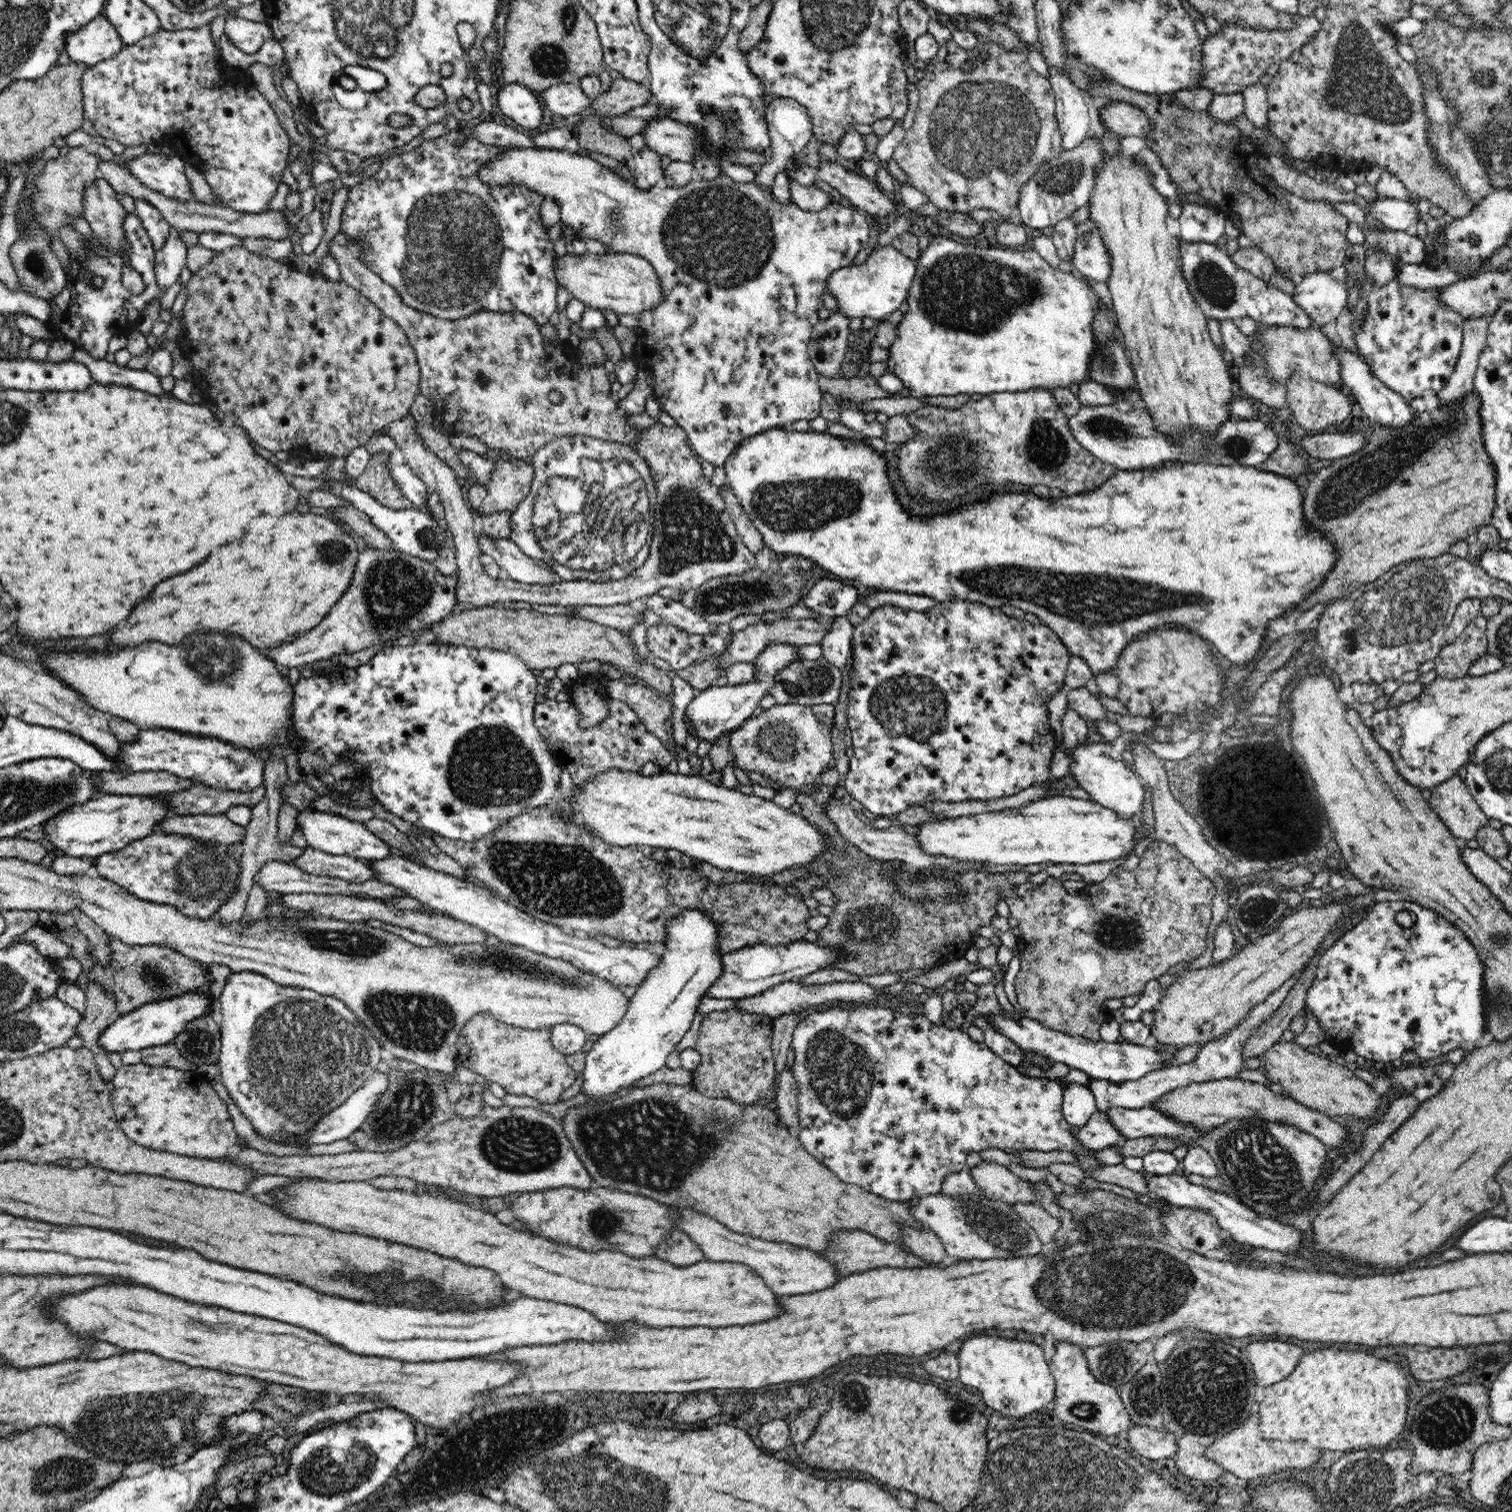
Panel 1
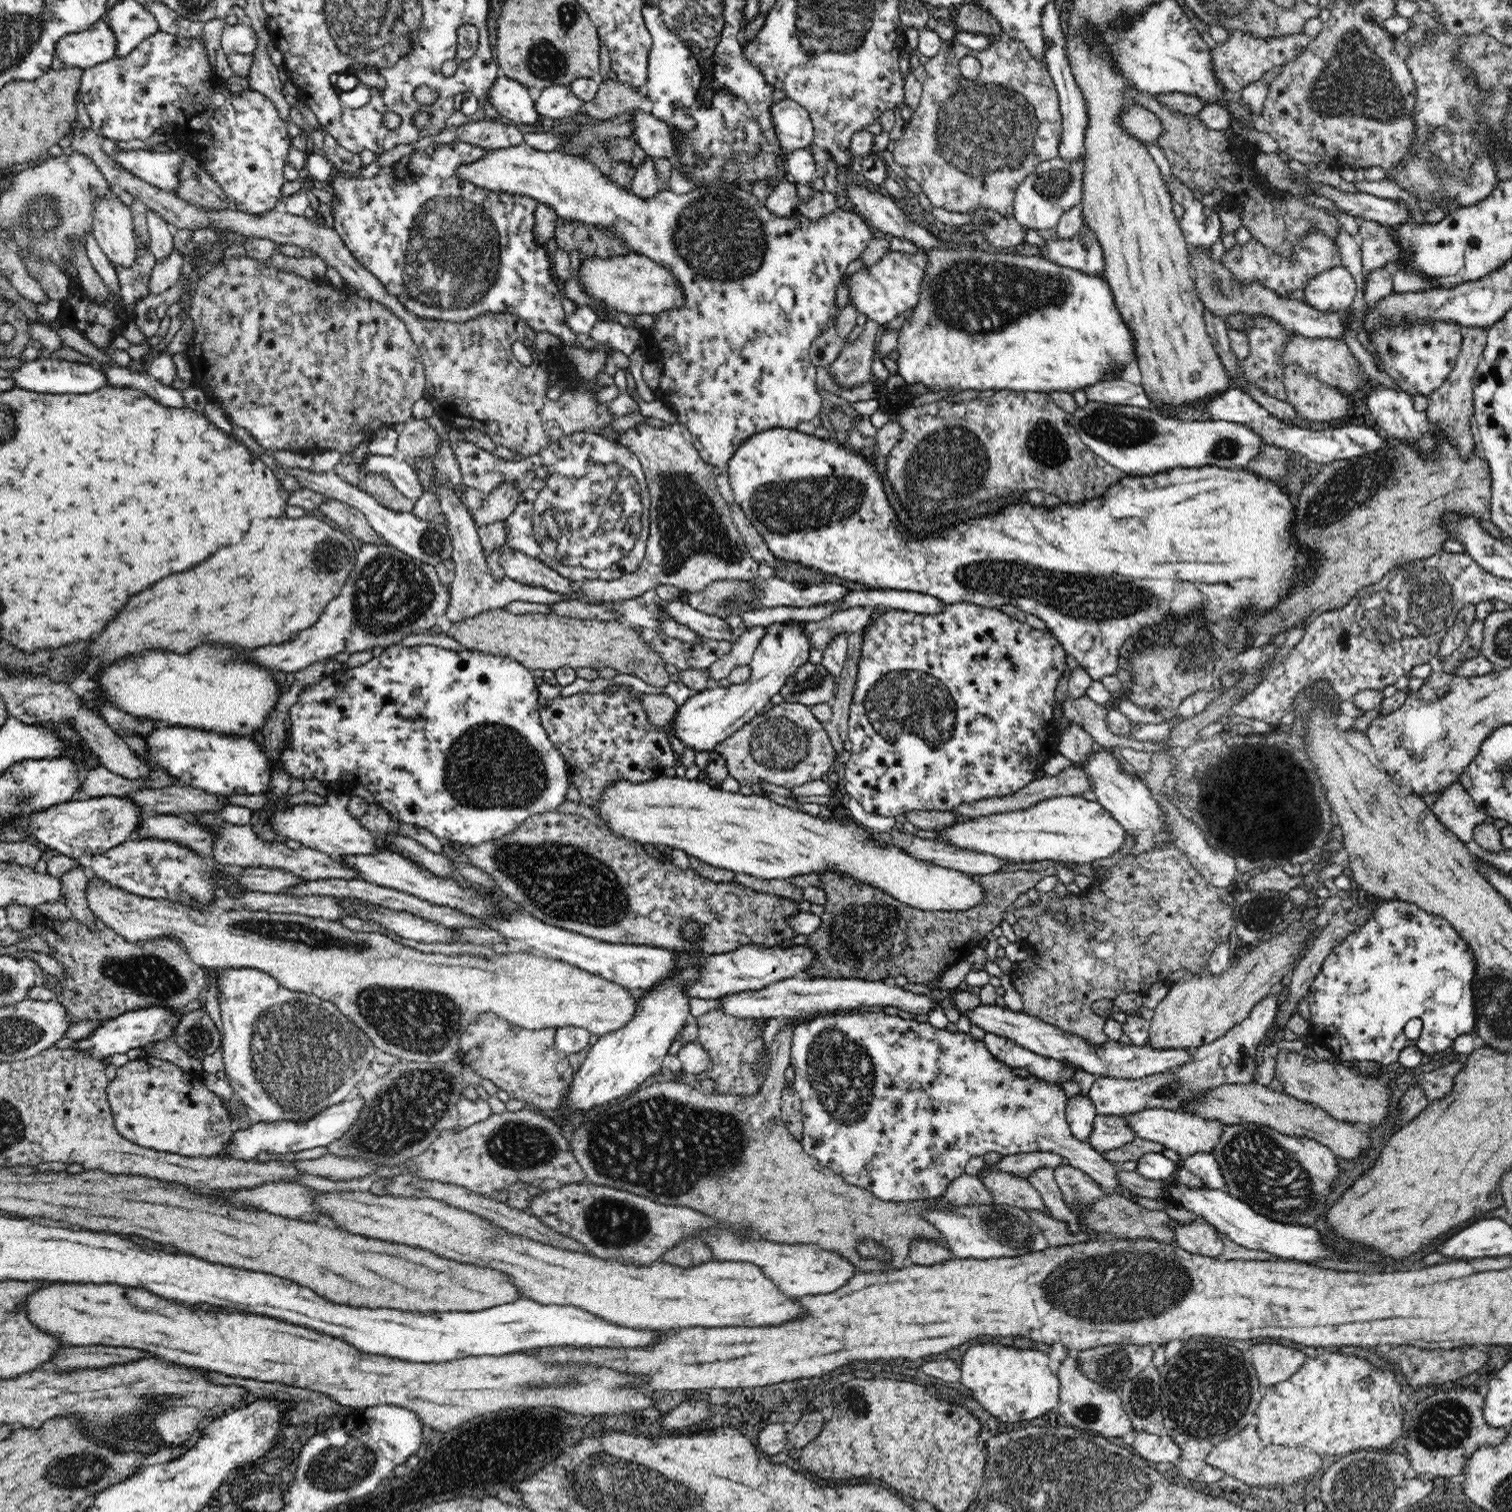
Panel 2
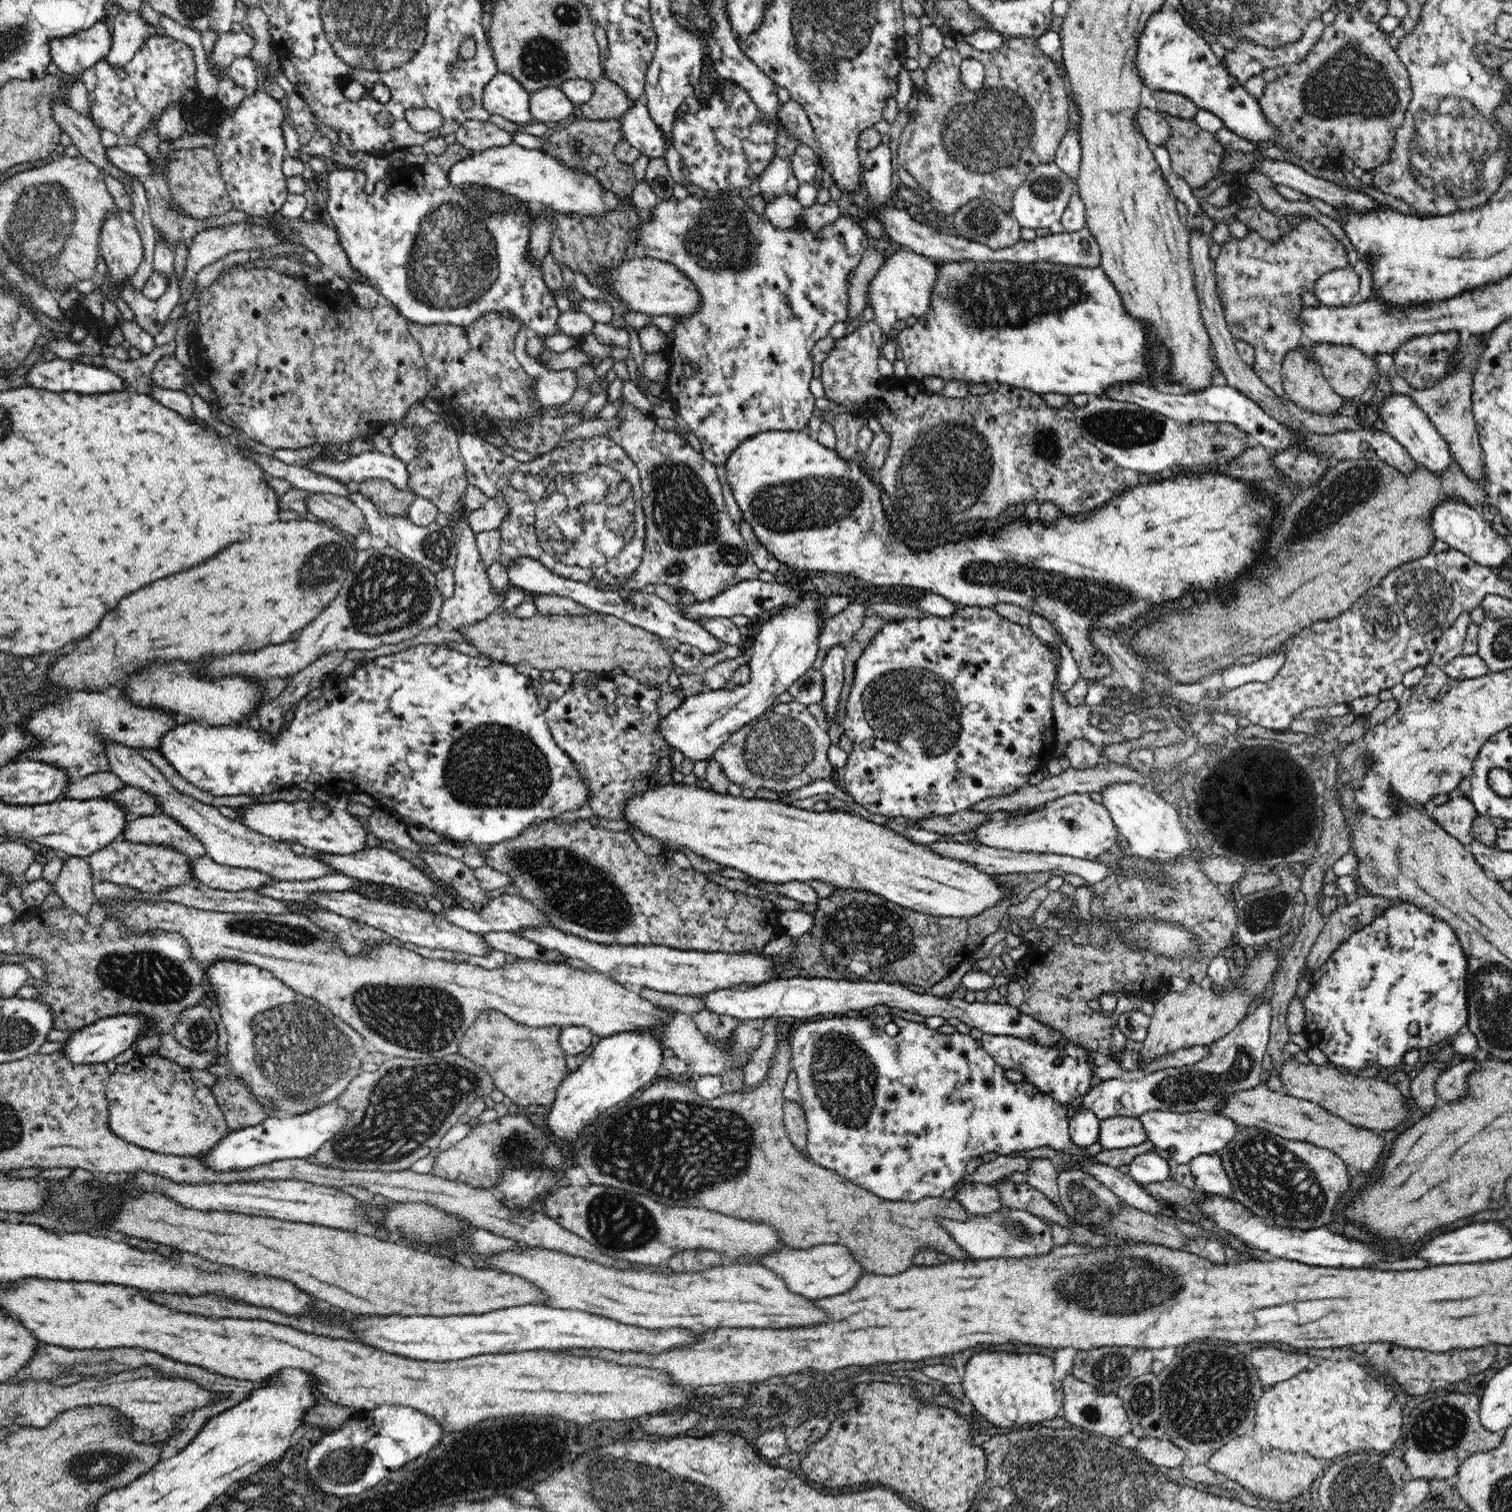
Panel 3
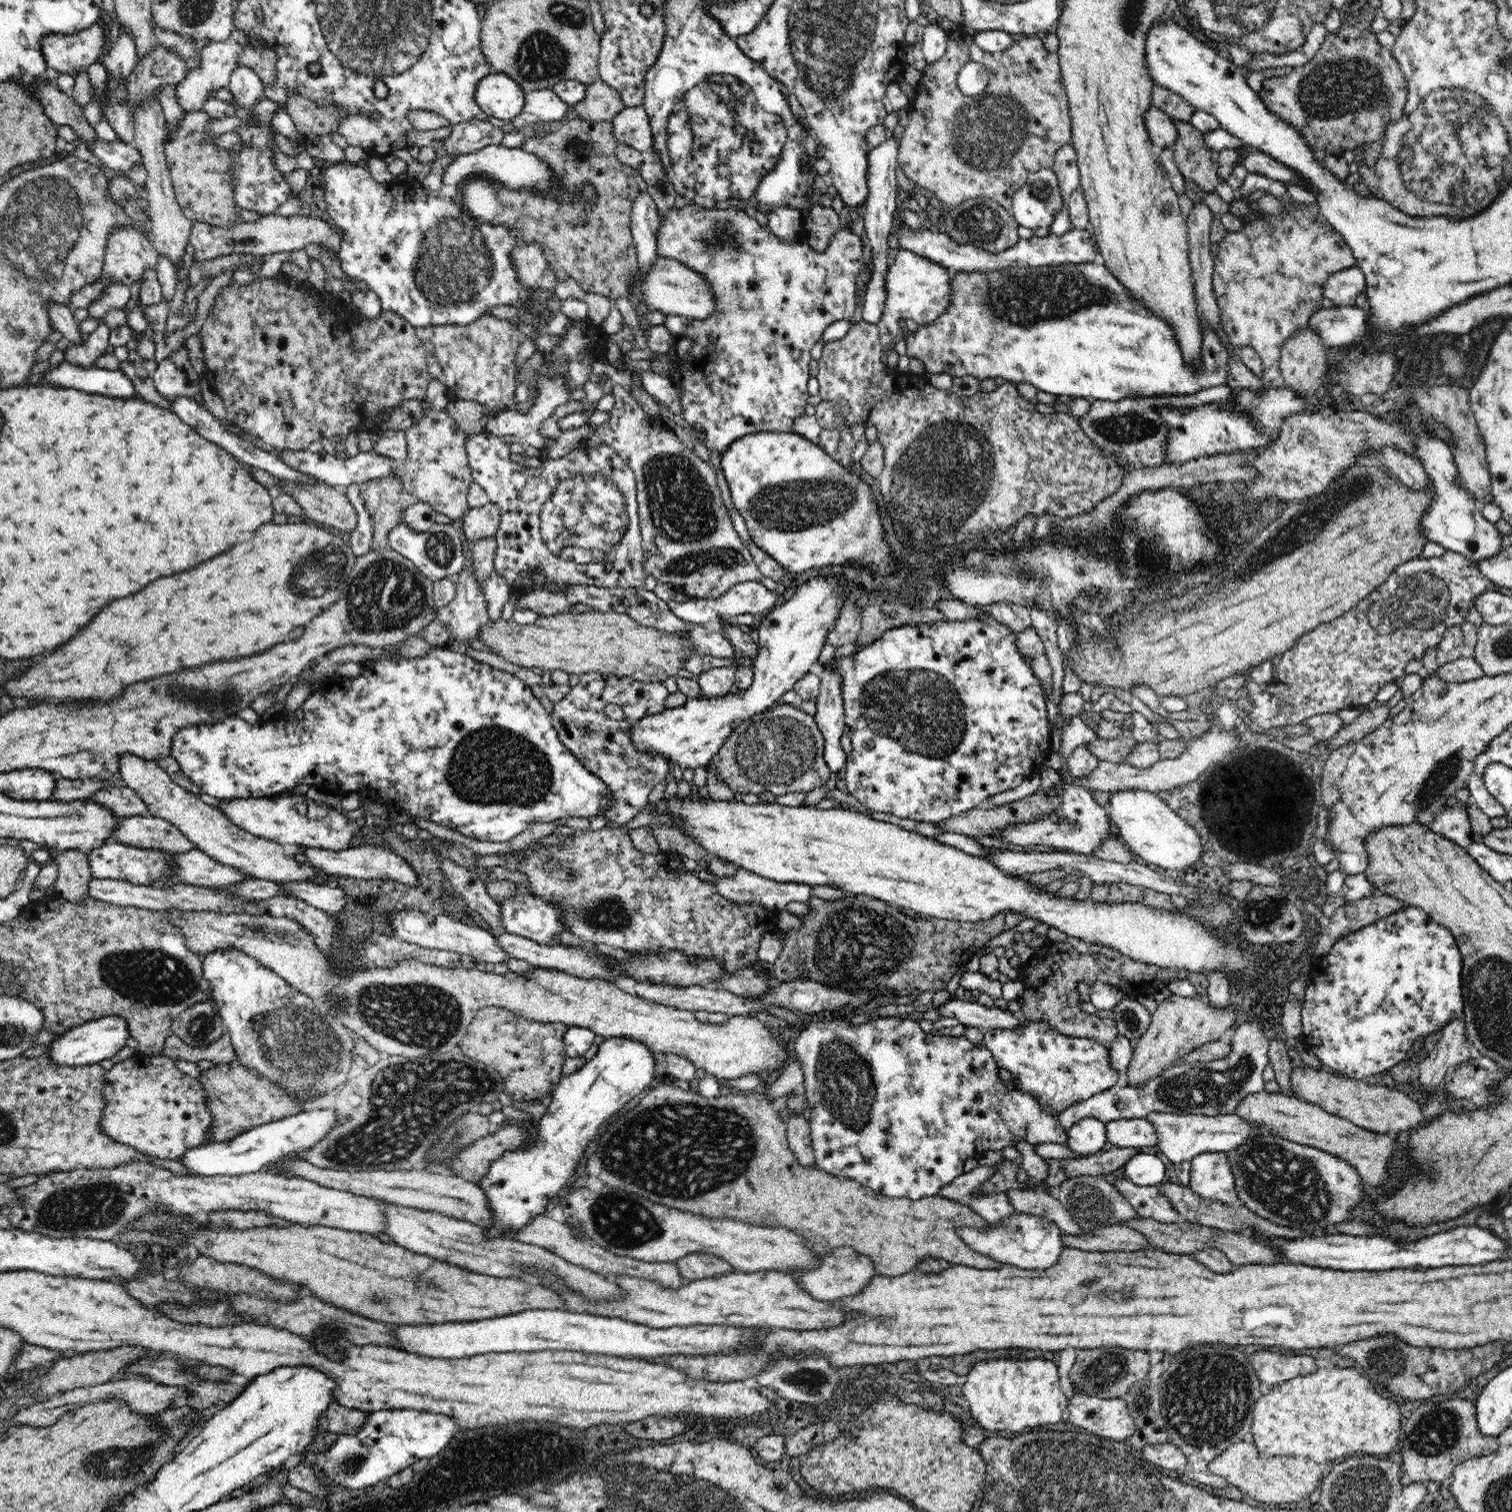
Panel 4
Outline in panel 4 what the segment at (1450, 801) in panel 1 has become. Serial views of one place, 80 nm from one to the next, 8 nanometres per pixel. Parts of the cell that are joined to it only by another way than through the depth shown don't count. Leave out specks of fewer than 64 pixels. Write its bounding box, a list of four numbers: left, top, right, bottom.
[1429,807,1476,849]

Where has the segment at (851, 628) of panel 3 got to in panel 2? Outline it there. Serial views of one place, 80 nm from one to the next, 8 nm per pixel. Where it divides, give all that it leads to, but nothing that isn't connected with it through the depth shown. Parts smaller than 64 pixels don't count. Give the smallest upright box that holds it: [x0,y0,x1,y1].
[805,607,872,651]

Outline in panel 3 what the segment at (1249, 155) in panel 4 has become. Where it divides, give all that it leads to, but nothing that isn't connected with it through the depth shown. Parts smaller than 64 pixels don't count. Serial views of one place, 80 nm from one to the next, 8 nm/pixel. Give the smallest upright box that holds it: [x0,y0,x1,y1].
[1250,158,1380,212]

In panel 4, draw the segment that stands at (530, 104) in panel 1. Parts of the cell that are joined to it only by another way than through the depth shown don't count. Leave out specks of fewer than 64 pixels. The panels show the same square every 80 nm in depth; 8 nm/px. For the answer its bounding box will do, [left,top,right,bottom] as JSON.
[474,72,525,120]

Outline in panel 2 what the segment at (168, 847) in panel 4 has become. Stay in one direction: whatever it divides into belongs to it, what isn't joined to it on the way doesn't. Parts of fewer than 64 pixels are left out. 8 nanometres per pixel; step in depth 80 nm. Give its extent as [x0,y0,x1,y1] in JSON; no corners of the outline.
[130,814,213,858]

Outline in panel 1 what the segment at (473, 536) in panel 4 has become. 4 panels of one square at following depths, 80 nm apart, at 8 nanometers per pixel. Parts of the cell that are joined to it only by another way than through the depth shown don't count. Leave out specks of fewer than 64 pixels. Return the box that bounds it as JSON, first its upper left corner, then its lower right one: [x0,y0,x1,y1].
[476,459,534,519]

